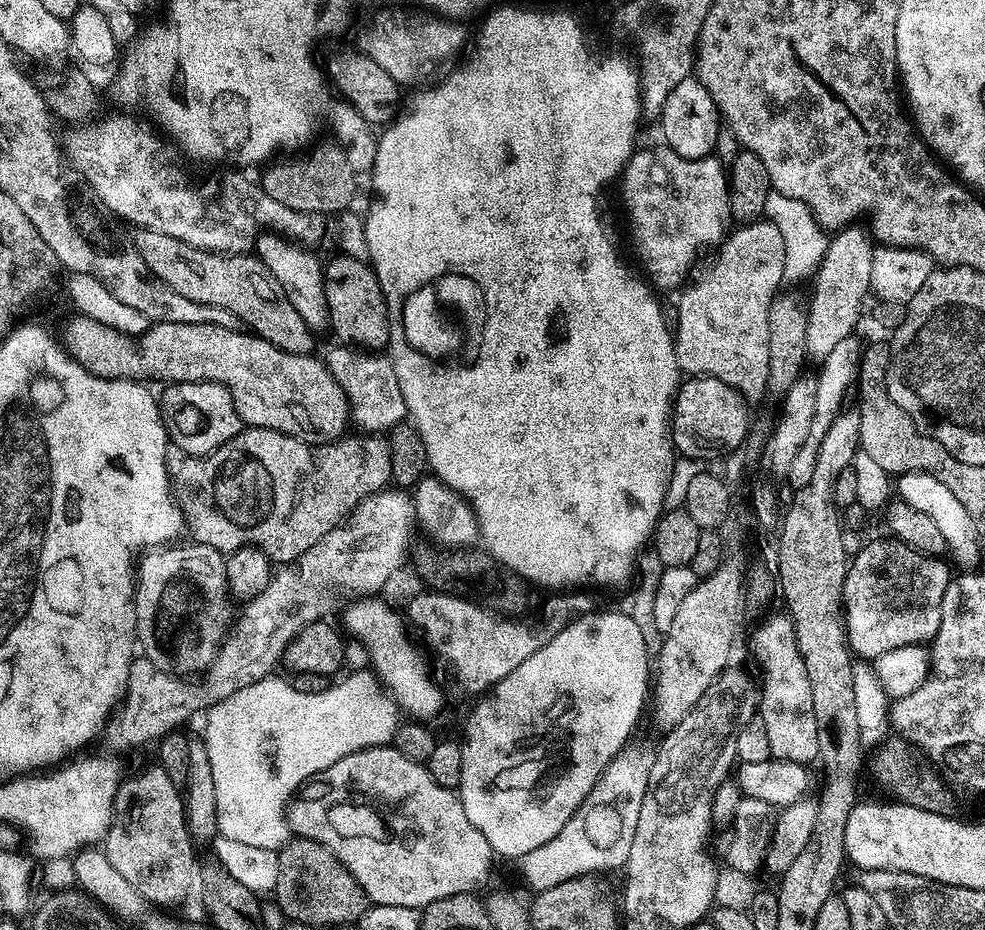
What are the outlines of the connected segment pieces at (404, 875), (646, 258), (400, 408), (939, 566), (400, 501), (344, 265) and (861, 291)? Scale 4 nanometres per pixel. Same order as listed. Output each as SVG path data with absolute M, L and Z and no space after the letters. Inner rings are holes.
M391 746L382 748L364 748L361 752L350 754L334 766L327 768L322 773L323 783L329 784L332 790L366 790L370 794L384 794L384 812L392 816L392 796L400 812L404 812L404 840L396 848L370 848L370 846L358 846L348 852L348 858L342 852L340 861L346 866L348 873L362 886L362 890L368 896L372 904L382 906L406 906L407 908L425 909L428 904L444 899L450 895L466 895L468 893L479 893L479 888L488 880L492 872L492 860L494 853L490 842L486 842L482 830L466 818L466 810L462 806L459 795L451 788L443 788L431 777L425 765L418 762L410 762L398 754L398 750Z
M663 150L656 156L656 172L668 180L656 180L652 184L652 156L648 152L637 151L628 159L624 167L624 200L632 204L632 213L628 216L628 224L632 227L632 240L636 243L636 252L648 271L647 279L660 288L679 289L685 283L684 275L688 267L696 260L700 248L719 245L725 239L730 225L729 173L725 165L715 155L703 156L697 160L682 158L677 152Z
M342 344L336 347L324 354L324 361L331 376L347 394L351 421L362 426L368 434L384 434L396 424L403 423L407 408L391 359L382 354L357 352Z
M887 539L872 540L856 557L853 555L845 574L843 613L848 646L860 658L875 658L911 644L923 645L939 628L939 608L950 579L945 561L916 552L901 540Z
M383 490L376 492L376 498L368 500L360 508L359 512L355 512L349 516L352 522L349 525L340 525L340 527L330 530L330 534L326 534L318 542L314 542L314 546L310 546L310 550L306 550L304 557L304 576L308 576L308 580L312 580L312 584L332 584L332 588L352 588L352 592L357 597L371 597L368 588L374 588L377 592L385 587L385 584L392 575L400 568L400 563L406 560L406 553L410 548L408 539L412 536L412 524L417 523L416 506L413 497L404 490Z
M341 254L324 264L324 289L330 328L336 331L337 341L360 350L384 350L388 346L388 307L375 271L367 263Z
M860 226L839 229L829 239L824 258L814 273L816 289L812 292L812 305L807 305L808 325L806 342L808 352L814 357L823 358L842 342L842 338L853 335L860 320L860 311L864 308L864 295L869 295L871 276L874 267L872 244L869 233Z

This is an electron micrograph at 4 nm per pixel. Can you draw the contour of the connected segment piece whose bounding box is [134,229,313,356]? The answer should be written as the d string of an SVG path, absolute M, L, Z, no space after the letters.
M148 229L137 231L134 241L142 262L146 262L148 269L163 284L168 284L174 294L182 294L182 298L190 298L190 302L202 302L202 306L230 310L230 314L239 318L247 331L278 346L278 350L286 350L286 354L307 356L313 351L313 333L308 324L302 322L302 314L290 306L290 298L286 298L282 286L278 286L278 278L274 278L274 274L270 274L270 270L266 270L266 266L254 254L204 252L178 238L156 234Z

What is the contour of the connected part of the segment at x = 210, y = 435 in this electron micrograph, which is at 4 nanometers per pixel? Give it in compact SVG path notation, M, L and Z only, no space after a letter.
M203 380L170 384L163 390L165 392L158 396L160 419L164 421L169 441L175 447L177 444L185 452L185 457L206 457L242 431L242 421L234 406L234 398L230 398L230 394L220 384Z

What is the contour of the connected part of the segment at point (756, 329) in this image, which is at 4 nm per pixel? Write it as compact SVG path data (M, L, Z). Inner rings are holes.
M755 222L745 223L736 229L736 233L733 231L719 245L720 253L712 269L693 288L685 287L679 293L680 317L676 324L674 320L674 358L680 364L681 373L693 377L713 376L727 384L735 381L736 372L742 379L748 380L751 376L760 376L768 371L767 312L772 300L778 295L779 284L785 283L786 246L778 228L769 222Z

